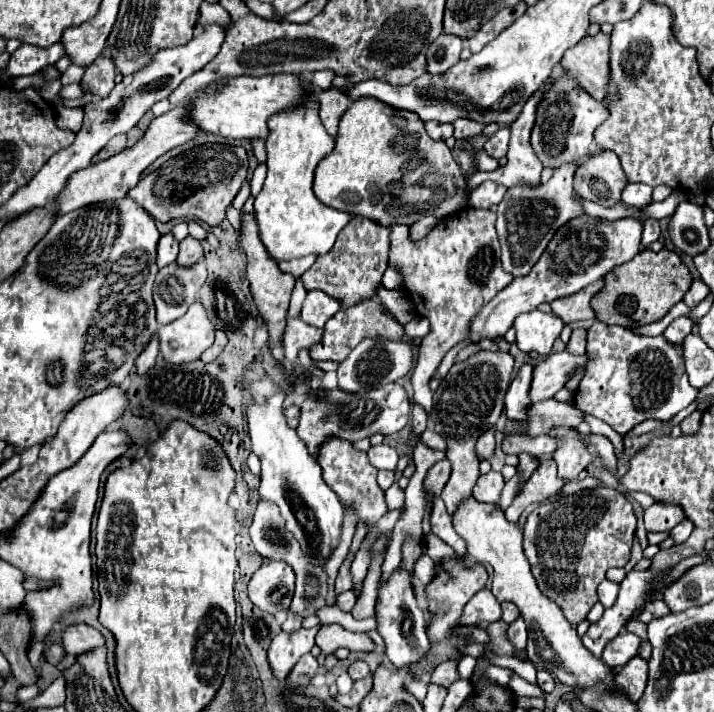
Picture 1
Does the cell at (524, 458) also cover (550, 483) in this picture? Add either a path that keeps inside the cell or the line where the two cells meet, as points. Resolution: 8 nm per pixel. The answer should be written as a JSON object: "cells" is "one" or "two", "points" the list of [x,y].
{"cells":"two","points":[[523,482],[527,482],[527,479],[531,477],[531,475],[535,472],[535,469],[537,469],[539,464]]}

